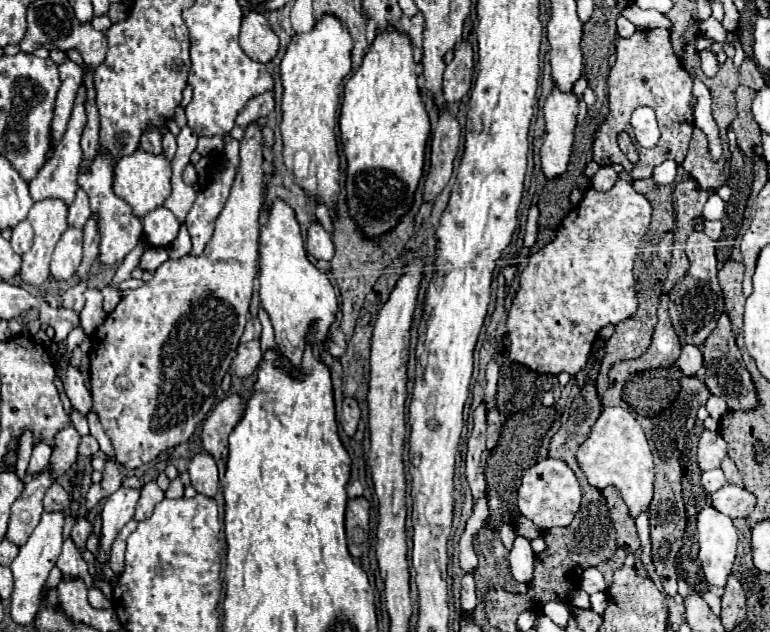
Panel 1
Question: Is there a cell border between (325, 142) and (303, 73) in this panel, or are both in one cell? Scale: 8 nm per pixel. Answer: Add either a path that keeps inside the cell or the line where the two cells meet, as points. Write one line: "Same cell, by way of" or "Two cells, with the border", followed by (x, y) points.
Same cell, by way of (321, 128), (316, 115)

